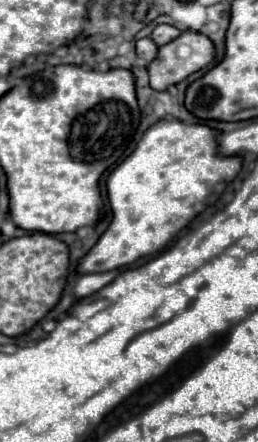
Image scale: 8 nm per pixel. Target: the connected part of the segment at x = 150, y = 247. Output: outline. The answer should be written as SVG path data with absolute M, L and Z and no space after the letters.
M160 120L154 126L146 130L146 134L136 144L134 152L118 164L108 180L106 180L106 192L108 202L112 208L112 222L106 228L106 232L100 236L100 240L92 246L92 250L78 262L76 272L78 274L96 274L96 272L108 272L116 270L120 266L132 264L142 256L150 256L160 252L188 222L200 214L206 206L214 204L228 182L234 180L234 176L240 172L240 158L236 156L218 156L216 154L216 142L218 132L202 126L202 124L182 124L178 120Z

